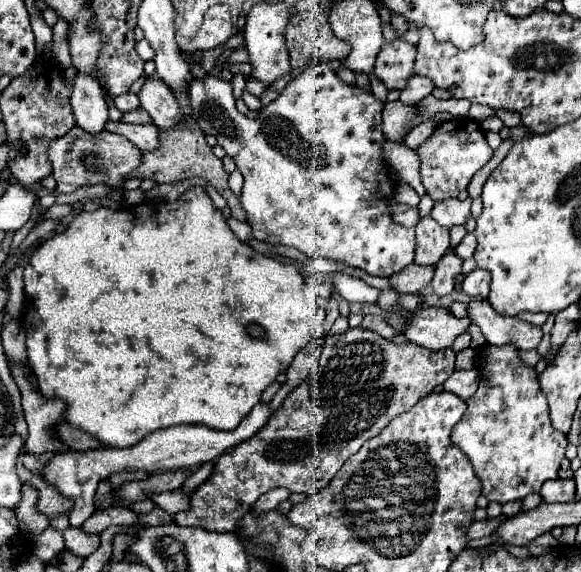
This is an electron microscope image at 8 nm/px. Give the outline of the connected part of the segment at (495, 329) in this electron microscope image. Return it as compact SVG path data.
M472 300L468 304L468 316L480 326L484 338L496 346L512 342L520 350L534 350L544 336L540 326L532 326L514 316L498 316L498 312L490 308L488 300Z

